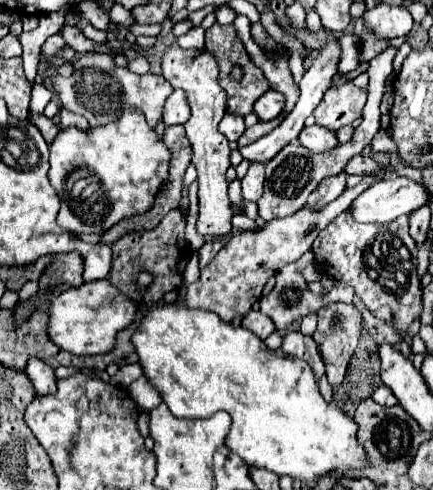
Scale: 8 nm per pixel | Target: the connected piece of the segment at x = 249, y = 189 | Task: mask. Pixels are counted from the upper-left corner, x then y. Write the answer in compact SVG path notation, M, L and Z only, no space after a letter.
M253 162L249 166L249 172L245 174L245 178L241 180L243 198L249 202L257 202L263 194L263 182L265 182L265 164Z

